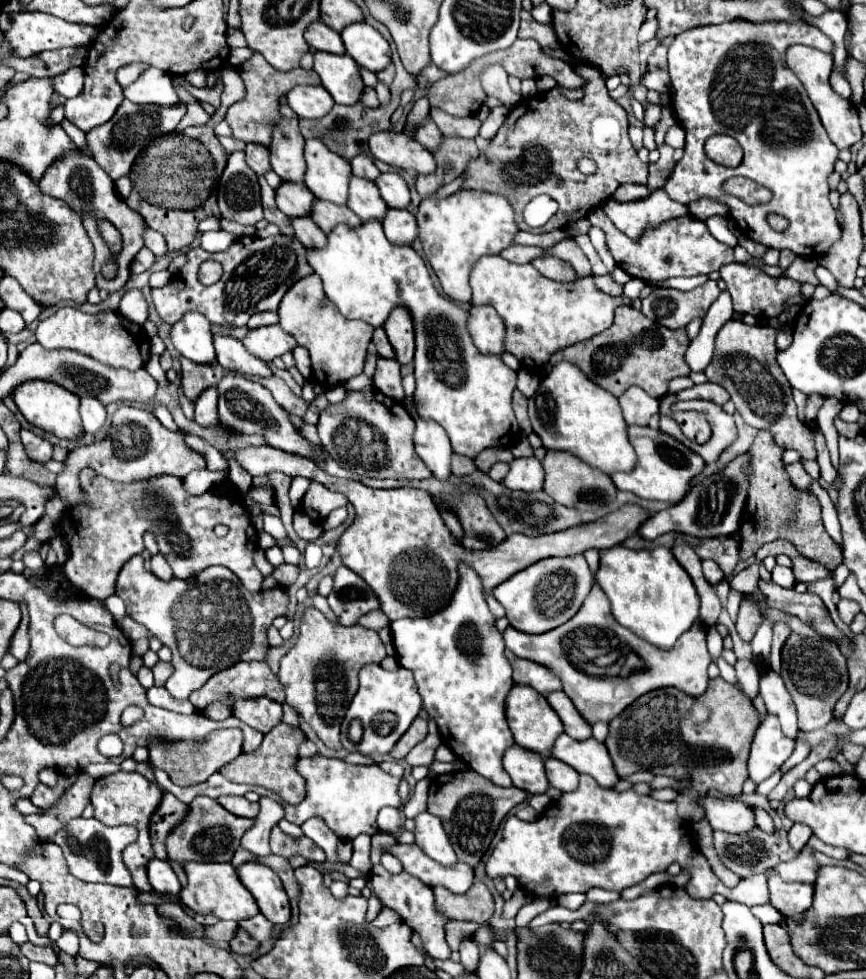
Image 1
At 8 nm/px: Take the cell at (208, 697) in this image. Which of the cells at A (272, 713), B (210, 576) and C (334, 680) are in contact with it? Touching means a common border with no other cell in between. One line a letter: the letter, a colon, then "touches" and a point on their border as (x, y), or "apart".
A: touches (258, 697)
B: touches (221, 670)
C: touches (281, 687)

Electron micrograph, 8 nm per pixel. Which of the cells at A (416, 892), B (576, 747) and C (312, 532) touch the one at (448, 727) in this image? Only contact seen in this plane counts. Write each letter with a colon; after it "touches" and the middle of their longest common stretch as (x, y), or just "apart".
A: apart
B: apart
C: apart

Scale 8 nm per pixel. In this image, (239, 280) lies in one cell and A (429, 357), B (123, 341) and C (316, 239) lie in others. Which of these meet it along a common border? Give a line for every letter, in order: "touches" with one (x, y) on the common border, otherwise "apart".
A: touches (308, 261)
B: apart
C: touches (299, 241)

